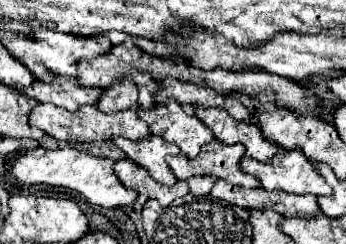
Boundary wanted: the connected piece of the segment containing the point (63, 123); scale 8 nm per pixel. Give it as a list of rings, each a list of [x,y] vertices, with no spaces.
[[[37,104],[31,114],[29,114],[29,124],[41,128],[55,140],[65,140],[65,142],[89,142],[89,140],[111,140],[113,136],[125,136],[129,140],[139,140],[141,136],[149,136],[149,128],[145,120],[141,120],[133,110],[125,112],[113,112],[105,114],[97,106],[81,106],[77,112],[69,112],[65,108],[53,106],[53,104]]]

